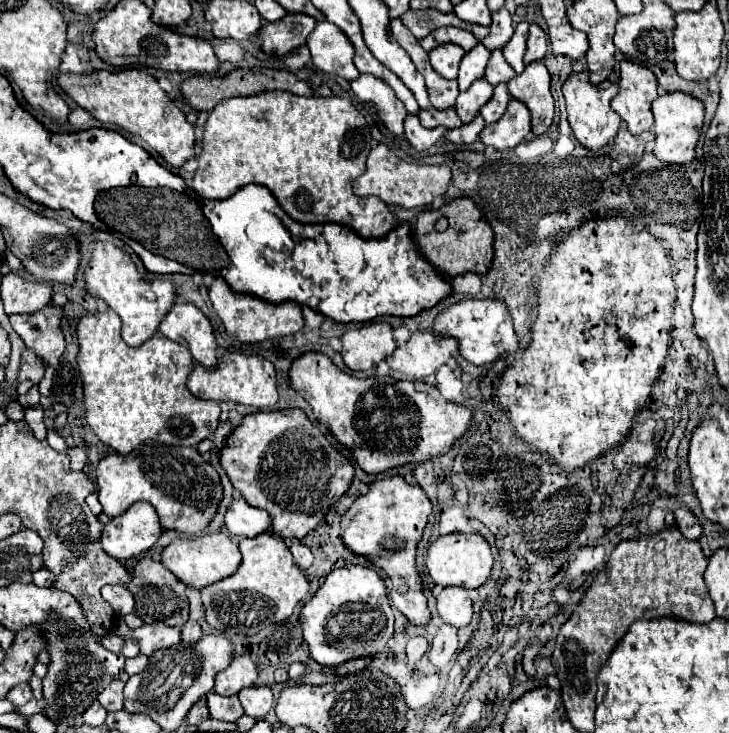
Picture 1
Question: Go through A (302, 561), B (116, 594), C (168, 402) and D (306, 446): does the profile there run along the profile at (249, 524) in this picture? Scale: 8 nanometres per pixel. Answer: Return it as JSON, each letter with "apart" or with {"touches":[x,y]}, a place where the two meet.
{"A":"apart","B":"apart","C":"apart","D":{"touches":[257,507]}}

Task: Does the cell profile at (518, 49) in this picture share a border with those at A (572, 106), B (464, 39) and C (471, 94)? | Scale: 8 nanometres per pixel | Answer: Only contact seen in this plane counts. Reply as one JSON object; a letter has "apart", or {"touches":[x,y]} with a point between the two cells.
{"A":"apart","B":"apart","C":"apart"}

